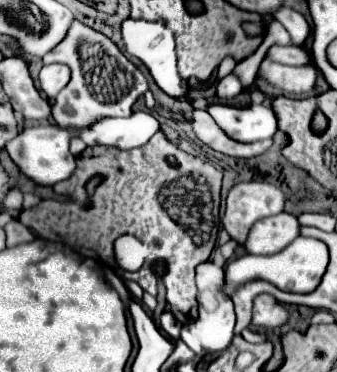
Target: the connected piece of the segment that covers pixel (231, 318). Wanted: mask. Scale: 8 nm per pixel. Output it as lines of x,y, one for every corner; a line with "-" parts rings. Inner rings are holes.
211,260
197,266
197,302
199,302
199,316
195,322
185,324
181,328
181,340
193,348
195,354
211,354
227,348
233,340
233,328
235,328
235,310
233,302
227,294
223,294
223,268
215,266

